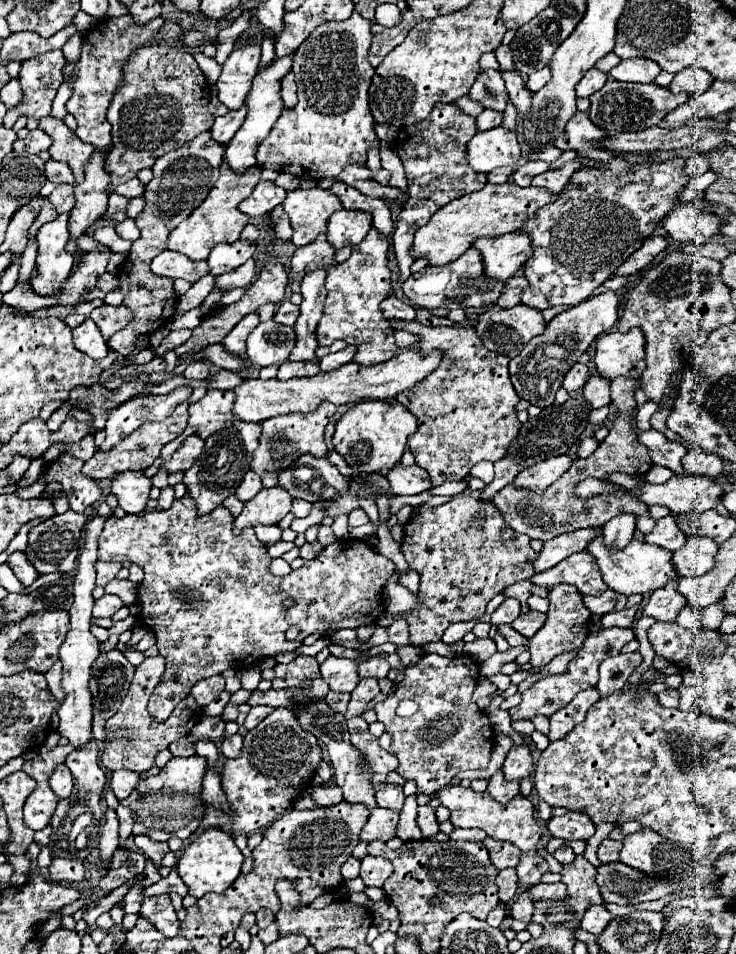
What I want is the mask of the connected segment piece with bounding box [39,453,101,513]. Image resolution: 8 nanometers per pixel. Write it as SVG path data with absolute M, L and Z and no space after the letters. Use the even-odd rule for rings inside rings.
M63 453L55 461L59 465L47 465L39 475L39 481L59 483L73 511L83 513L87 507L95 505L101 499L101 487L91 477L81 475L81 459Z

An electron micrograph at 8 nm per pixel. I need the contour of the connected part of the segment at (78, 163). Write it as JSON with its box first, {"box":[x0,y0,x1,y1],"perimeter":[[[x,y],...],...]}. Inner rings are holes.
{"box":[38,117,95,183],"perimeter":[[[44,117],[40,119],[38,128],[51,135],[52,145],[48,150],[51,158],[67,163],[75,175],[75,181],[81,183],[85,177],[85,165],[95,153],[95,147],[91,143],[81,141],[75,131],[65,125],[63,119]]]}

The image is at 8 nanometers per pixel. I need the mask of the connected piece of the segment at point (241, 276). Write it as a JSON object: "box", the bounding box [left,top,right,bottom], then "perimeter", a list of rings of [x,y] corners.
{"box":[215,259,259,291],"perimeter":[[[249,259],[249,261],[243,263],[241,267],[229,271],[229,273],[225,273],[225,275],[215,277],[215,287],[223,289],[223,291],[229,291],[229,289],[233,289],[233,287],[245,287],[245,285],[249,285],[249,283],[255,279],[257,271],[259,271],[259,269],[257,269],[257,261],[255,261],[255,259]]]}

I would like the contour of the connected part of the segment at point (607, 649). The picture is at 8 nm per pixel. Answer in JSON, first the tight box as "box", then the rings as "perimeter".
{"box":[509,629,635,719],"perimeter":[[[601,629],[597,633],[591,633],[581,651],[577,653],[577,657],[569,663],[569,669],[561,675],[547,675],[543,679],[539,679],[537,683],[533,683],[527,691],[523,691],[523,699],[517,707],[509,709],[511,719],[533,719],[537,715],[545,715],[551,717],[555,711],[559,711],[561,707],[565,707],[581,689],[589,689],[597,685],[597,667],[601,665],[601,661],[605,661],[607,657],[613,657],[621,651],[621,647],[631,641],[635,635],[631,629]]]}

